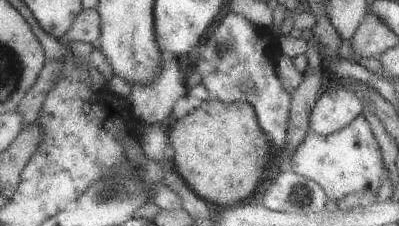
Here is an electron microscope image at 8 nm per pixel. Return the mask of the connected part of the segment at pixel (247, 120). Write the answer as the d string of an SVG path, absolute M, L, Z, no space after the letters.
M203 100L196 111L167 130L169 144L175 151L171 167L197 196L217 209L255 198L264 184L262 173L270 157L270 143L265 140L266 135L249 103Z

